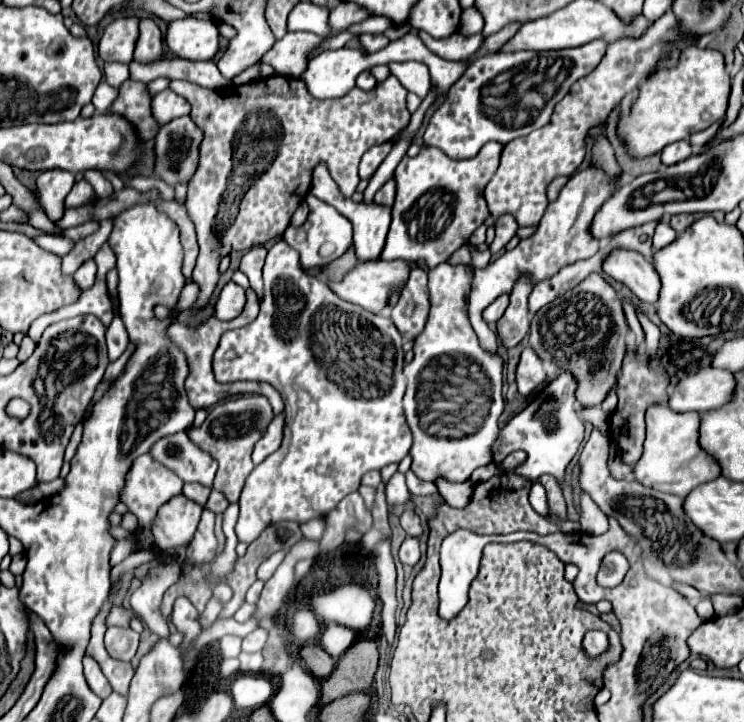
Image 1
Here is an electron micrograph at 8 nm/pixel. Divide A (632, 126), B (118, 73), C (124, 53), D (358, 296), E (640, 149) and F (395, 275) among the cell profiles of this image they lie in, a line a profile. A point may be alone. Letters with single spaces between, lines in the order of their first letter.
A E
B
C
D F

